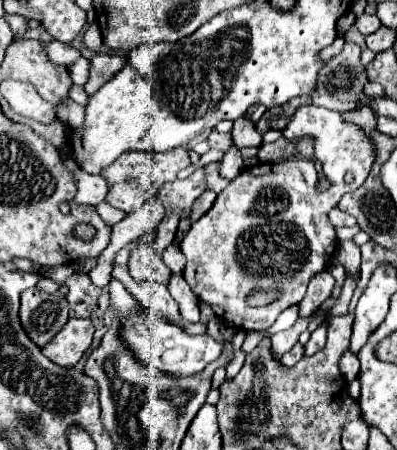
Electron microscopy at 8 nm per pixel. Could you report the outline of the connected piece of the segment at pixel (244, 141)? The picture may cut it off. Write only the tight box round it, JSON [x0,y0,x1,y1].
[232,117,262,147]

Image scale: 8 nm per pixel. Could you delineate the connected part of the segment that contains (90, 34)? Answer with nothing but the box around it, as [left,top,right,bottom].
[84,23,102,51]

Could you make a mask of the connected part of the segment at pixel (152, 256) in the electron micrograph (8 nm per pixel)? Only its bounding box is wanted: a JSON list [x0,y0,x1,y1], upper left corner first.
[128,237,168,283]

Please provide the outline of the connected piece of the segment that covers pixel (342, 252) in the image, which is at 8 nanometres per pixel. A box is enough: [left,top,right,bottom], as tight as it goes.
[336,241,360,271]

